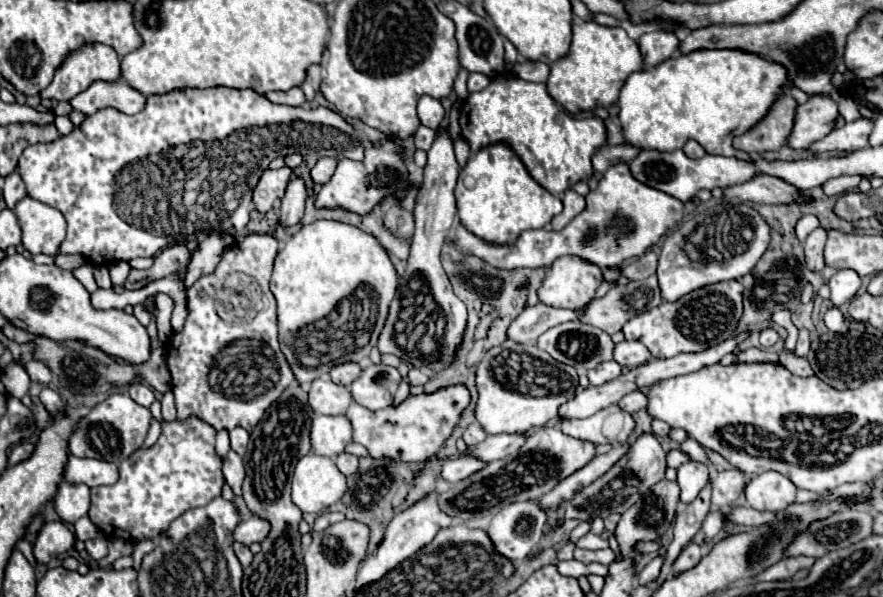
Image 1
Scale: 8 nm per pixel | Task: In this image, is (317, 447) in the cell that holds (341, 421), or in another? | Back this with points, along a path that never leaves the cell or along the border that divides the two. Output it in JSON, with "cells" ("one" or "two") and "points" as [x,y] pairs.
{"cells":"one","points":[[325,447]]}

